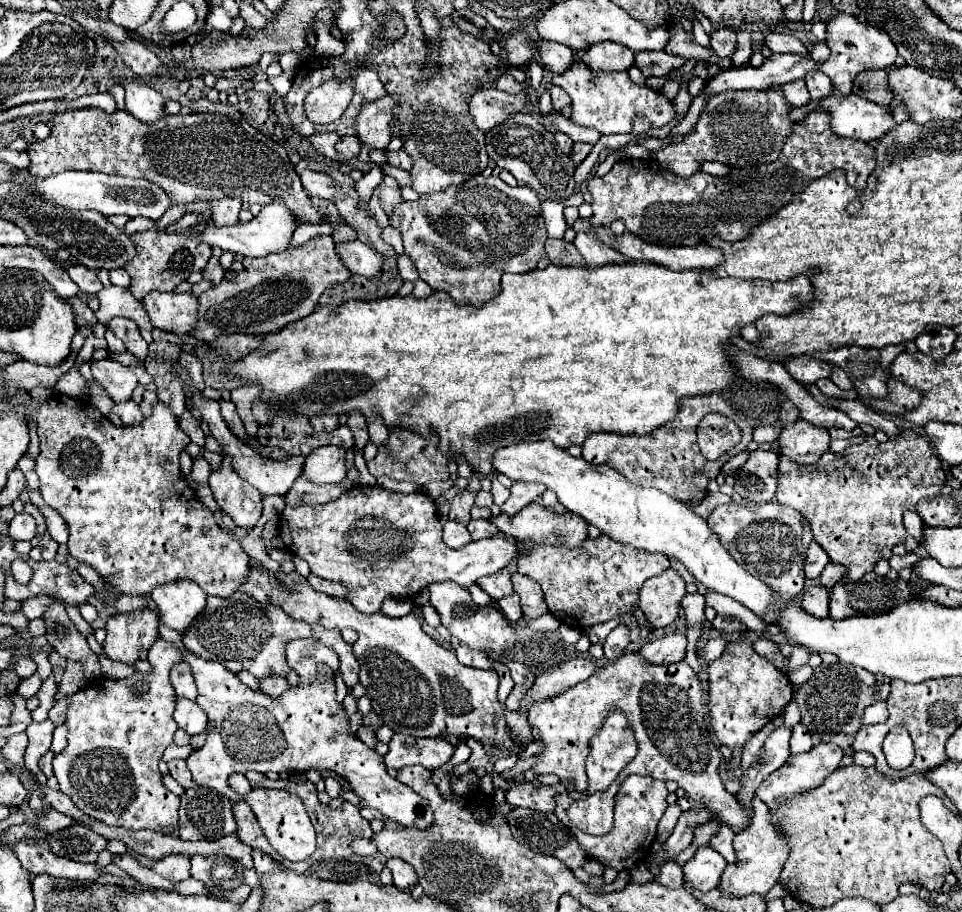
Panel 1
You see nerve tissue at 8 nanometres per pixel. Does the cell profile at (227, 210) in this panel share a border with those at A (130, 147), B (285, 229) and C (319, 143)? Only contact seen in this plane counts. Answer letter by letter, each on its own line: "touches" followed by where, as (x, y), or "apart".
A: touches (229, 197)
B: touches (224, 226)
C: apart

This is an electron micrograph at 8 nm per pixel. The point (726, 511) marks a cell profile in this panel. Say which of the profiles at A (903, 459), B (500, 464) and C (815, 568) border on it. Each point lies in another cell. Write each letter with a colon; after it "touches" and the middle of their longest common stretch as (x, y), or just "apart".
A: touches (799, 513)
B: touches (739, 563)
C: touches (804, 560)

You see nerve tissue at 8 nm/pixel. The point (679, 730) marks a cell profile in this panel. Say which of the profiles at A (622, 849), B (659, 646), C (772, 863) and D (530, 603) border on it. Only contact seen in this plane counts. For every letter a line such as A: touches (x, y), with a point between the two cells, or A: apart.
A: touches (613, 808)
B: touches (656, 663)
C: touches (750, 821)
D: apart

